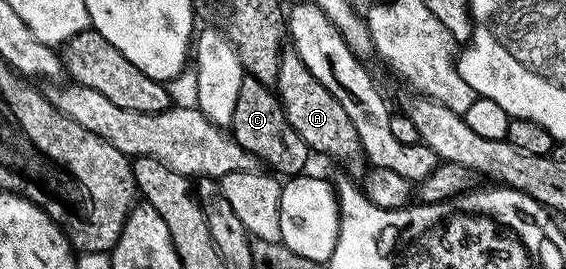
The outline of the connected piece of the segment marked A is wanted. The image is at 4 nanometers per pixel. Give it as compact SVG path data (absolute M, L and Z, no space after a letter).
M292 50L282 51L281 61L279 62L279 74L275 91L285 107L287 122L295 126L295 134L303 138L303 142L314 153L322 152L325 156L330 156L333 160L338 160L349 172L360 173L363 165L363 153L359 142L359 130L355 130L355 122L347 118L347 110L335 102L331 90L303 66L303 58Z

